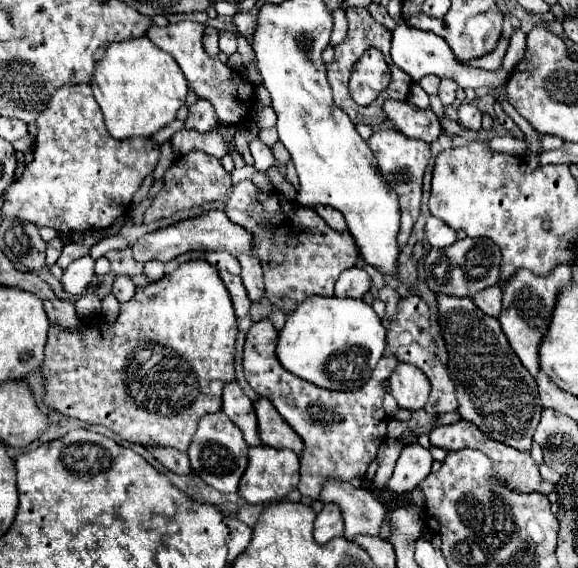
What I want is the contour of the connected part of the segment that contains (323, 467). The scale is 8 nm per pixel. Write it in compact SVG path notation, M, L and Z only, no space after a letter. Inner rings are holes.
M268 319L254 323L254 327L246 335L244 343L244 375L250 387L260 395L272 401L278 413L286 419L286 423L302 437L304 453L300 455L300 483L298 491L304 497L318 499L320 487L326 479L342 479L350 481L354 477L364 477L370 461L376 459L376 451L386 439L388 417L382 407L384 389L382 381L386 381L396 367L394 355L384 355L378 367L372 371L368 383L352 393L324 391L320 387L310 385L304 379L298 379L292 373L286 373L274 355L274 343L278 339L276 329Z

